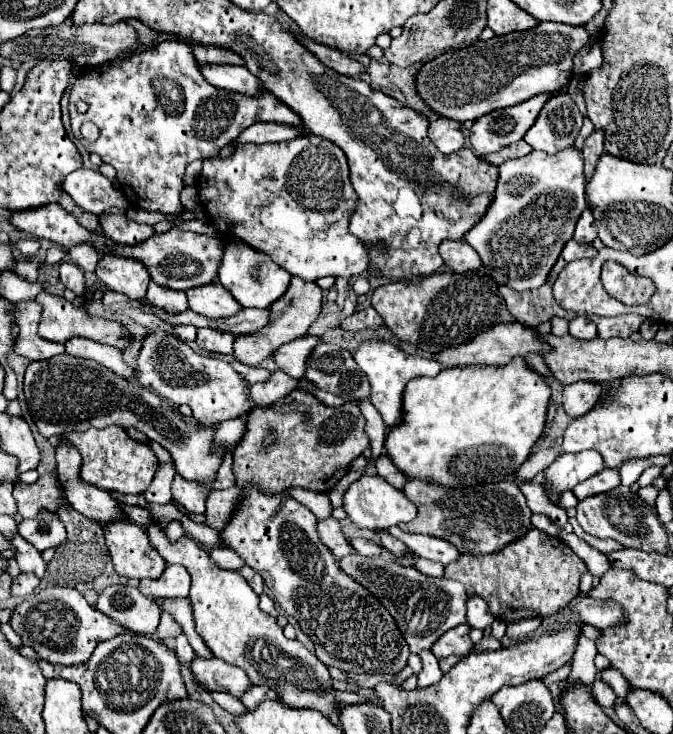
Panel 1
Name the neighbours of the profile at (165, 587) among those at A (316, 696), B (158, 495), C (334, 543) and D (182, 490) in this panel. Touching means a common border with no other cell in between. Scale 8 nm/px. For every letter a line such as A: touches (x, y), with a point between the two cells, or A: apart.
A: touches (188, 574)
B: apart
C: apart
D: apart

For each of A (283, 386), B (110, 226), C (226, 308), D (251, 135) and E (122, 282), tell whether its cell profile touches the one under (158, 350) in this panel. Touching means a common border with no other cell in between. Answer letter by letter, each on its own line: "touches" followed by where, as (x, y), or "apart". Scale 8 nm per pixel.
A: touches (251, 396)
B: apart
C: apart
D: apart
E: apart

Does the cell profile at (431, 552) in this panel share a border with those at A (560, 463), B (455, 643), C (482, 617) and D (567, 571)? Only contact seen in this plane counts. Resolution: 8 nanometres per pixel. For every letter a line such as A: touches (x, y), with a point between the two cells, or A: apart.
A: apart
B: apart
C: apart
D: touches (454, 561)

